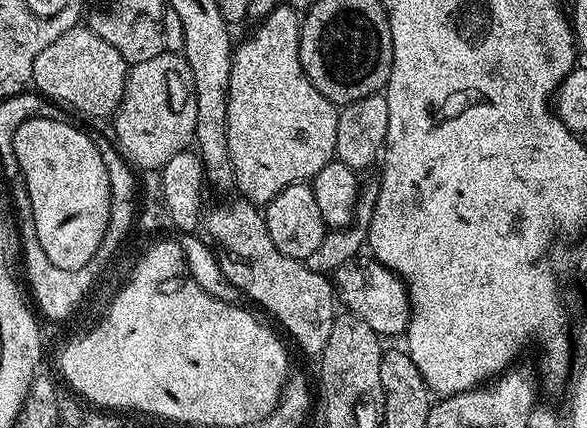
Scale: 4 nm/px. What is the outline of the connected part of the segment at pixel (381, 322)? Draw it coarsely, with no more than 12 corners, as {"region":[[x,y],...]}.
{"region":[[373,257],[334,274],[349,312],[380,337],[403,334],[410,297]]}

